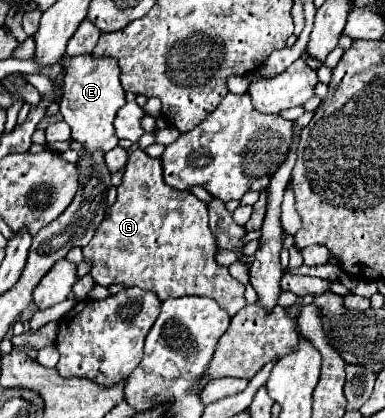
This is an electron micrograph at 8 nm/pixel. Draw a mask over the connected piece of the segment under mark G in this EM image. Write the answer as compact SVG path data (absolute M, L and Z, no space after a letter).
M135 150L129 156L123 184L117 188L117 200L111 206L109 216L99 224L93 240L83 248L83 258L91 262L91 276L95 284L101 286L137 286L143 290L151 290L163 302L167 298L177 296L207 296L217 300L217 304L229 314L235 316L245 306L245 286L237 282L225 266L215 262L217 240L209 228L207 220L207 204L193 196L191 192L173 190L163 182L163 166L159 158L151 158L143 150Z

